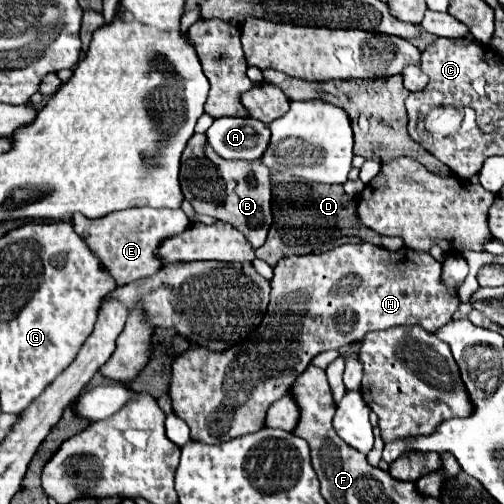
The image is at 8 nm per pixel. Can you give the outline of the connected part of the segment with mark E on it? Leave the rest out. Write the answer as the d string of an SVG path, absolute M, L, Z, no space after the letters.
M125 209L99 219L89 221L81 213L73 215L75 231L85 239L93 253L103 261L103 265L113 273L117 285L127 285L131 281L149 277L161 269L161 261L155 257L157 245L173 235L183 233L189 227L189 219L181 209Z

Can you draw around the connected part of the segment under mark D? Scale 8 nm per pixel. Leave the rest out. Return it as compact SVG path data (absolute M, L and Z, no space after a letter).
M275 173L273 181L273 225L269 229L269 237L265 245L255 249L255 255L267 261L271 267L277 265L281 257L289 255L307 255L307 253L323 253L341 237L359 237L367 243L385 247L389 251L397 251L403 247L401 237L385 237L373 233L357 221L357 197L351 197L343 191L343 185L323 185L301 181L299 177L287 173Z

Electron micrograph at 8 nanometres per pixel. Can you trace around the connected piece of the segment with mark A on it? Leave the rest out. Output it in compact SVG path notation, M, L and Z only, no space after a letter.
M219 117L207 129L209 145L225 159L261 159L269 137L269 129L251 117Z

